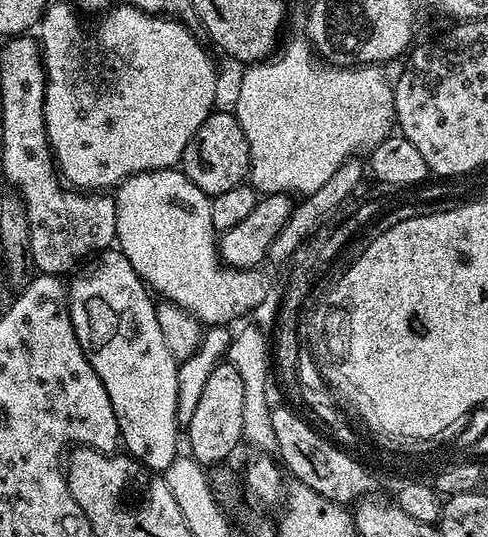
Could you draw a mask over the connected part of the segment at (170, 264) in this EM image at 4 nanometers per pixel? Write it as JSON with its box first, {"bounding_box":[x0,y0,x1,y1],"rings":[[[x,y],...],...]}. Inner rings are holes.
{"bounding_box":[114,169,266,324],"rings":[[[181,169],[146,170],[143,174],[134,174],[117,187],[116,197],[114,198],[114,203],[116,204],[116,232],[118,233],[116,246],[124,256],[128,256],[132,268],[136,268],[136,272],[140,275],[142,281],[146,283],[147,287],[154,292],[159,290],[162,293],[161,297],[165,301],[175,302],[176,305],[187,310],[203,324],[230,324],[233,318],[242,318],[245,314],[252,313],[265,300],[266,278],[261,274],[263,272],[261,269],[236,270],[233,266],[228,266],[222,261],[218,252],[218,238],[212,224],[211,201],[211,195],[205,194],[200,188],[196,188],[196,184],[192,184],[192,180],[188,180],[188,176],[183,174]]]}

